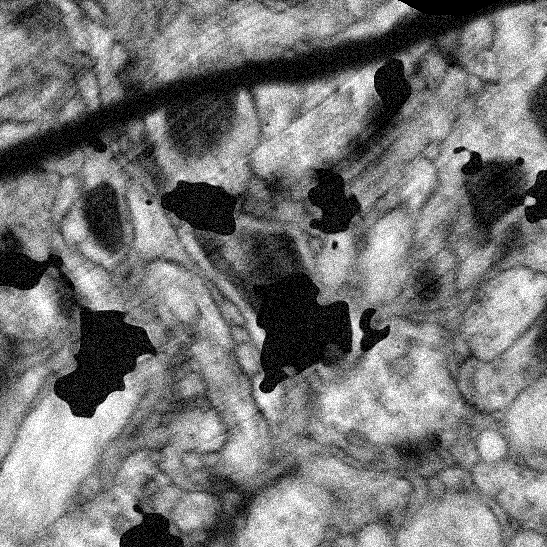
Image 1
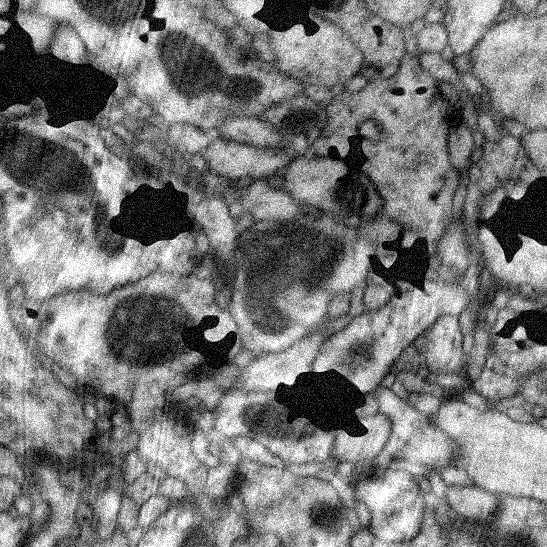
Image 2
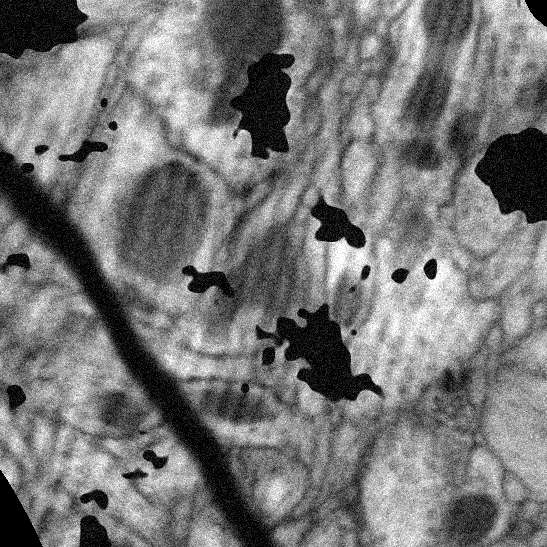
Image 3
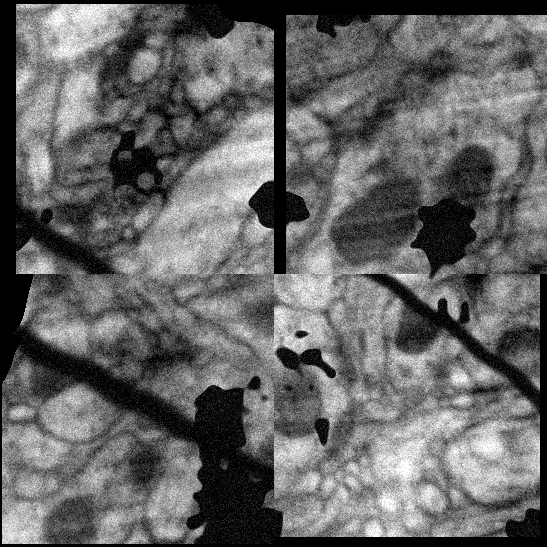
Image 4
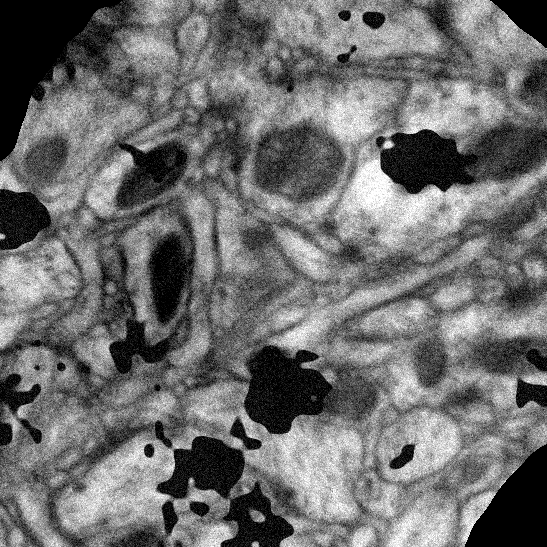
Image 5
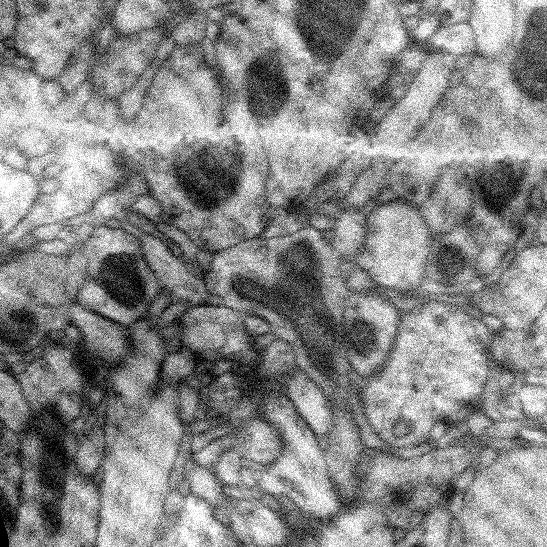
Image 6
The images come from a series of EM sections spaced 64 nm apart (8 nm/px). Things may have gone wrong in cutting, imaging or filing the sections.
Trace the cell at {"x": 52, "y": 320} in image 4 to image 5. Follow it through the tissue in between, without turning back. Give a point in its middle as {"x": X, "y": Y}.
{"x": 426, "y": 527}

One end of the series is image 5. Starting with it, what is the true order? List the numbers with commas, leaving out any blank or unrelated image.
5, 3, 2, 1, 6, 4

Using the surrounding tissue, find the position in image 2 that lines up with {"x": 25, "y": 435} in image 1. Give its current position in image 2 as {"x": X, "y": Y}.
{"x": 495, "y": 483}

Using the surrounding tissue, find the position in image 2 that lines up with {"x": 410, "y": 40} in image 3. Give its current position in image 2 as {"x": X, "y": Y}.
{"x": 116, "y": 47}

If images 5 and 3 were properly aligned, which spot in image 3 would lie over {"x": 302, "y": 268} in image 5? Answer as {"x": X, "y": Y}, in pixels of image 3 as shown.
{"x": 276, "y": 226}

